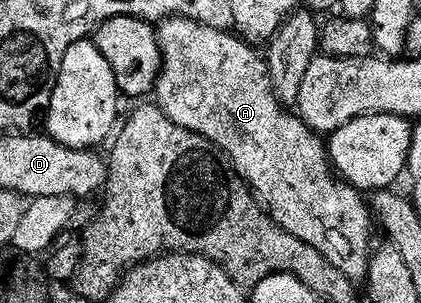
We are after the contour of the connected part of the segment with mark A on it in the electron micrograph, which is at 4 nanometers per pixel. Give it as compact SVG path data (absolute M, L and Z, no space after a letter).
M168 17L157 26L157 31L160 50L156 86L158 108L168 115L168 119L172 119L172 123L208 139L222 150L271 219L284 227L288 235L296 235L296 239L308 243L308 247L316 247L316 251L320 251L320 255L324 255L336 271L344 271L350 281L365 282L372 252L371 206L359 190L353 189L334 172L327 142L307 127L301 117L287 111L277 101L263 54L258 54L259 50L241 36L199 20Z

